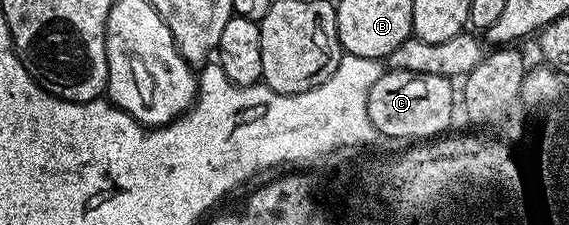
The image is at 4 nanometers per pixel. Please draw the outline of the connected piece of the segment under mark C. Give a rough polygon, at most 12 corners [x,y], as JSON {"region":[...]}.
{"region":[[388,69],[370,87],[381,138],[449,132],[453,82]]}

